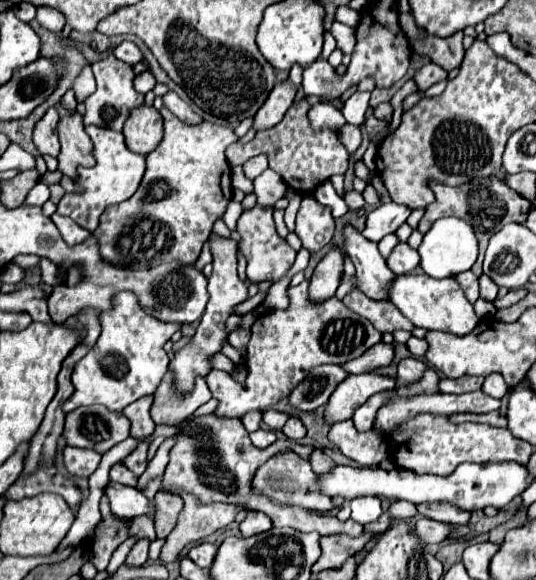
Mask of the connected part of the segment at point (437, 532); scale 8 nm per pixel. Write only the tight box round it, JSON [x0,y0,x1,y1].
[415,518,453,544]

